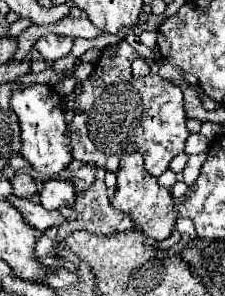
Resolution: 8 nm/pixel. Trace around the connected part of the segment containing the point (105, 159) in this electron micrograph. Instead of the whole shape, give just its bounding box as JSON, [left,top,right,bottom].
[68,39,190,177]

